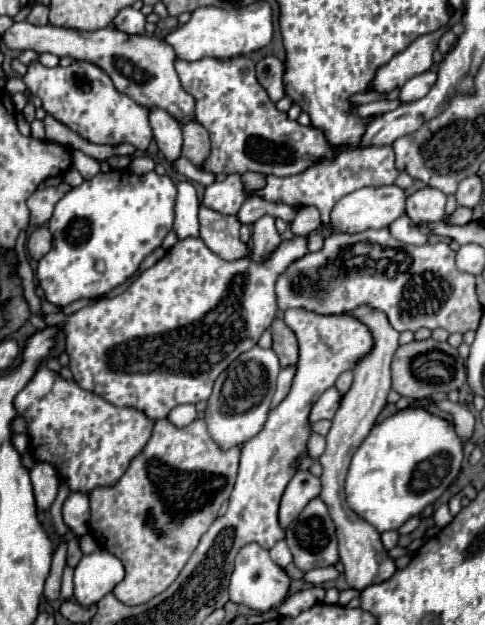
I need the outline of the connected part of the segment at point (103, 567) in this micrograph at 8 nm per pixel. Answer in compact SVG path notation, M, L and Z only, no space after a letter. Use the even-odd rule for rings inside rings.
M105 548L81 558L75 568L75 600L89 608L109 594L125 576L121 560Z

